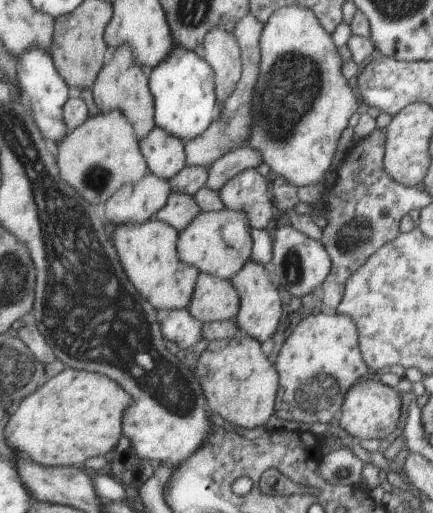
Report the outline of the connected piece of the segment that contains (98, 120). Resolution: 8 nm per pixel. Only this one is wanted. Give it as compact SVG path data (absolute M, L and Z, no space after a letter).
M122 109L92 115L82 127L71 130L66 139L54 148L62 179L94 205L106 204L124 185L140 183L151 171L142 140Z

